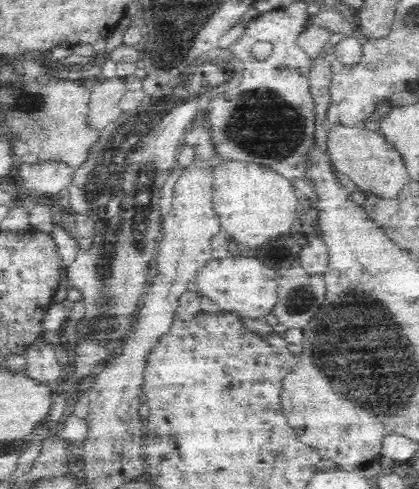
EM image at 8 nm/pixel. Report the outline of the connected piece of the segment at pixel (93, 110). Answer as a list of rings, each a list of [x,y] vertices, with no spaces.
[[[113,77],[97,83],[90,91],[87,103],[86,127],[89,130],[107,128],[122,113],[120,100],[130,87],[122,78]]]

